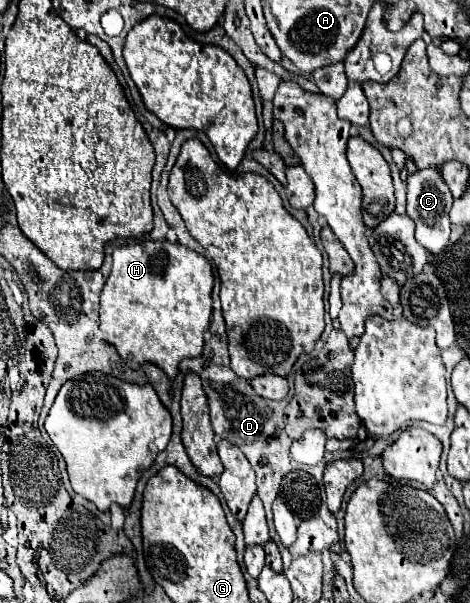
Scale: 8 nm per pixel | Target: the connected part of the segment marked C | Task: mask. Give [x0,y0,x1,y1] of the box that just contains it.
[407,165,453,253]

